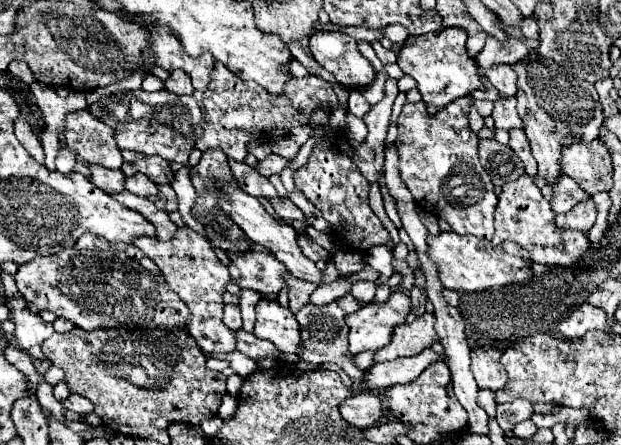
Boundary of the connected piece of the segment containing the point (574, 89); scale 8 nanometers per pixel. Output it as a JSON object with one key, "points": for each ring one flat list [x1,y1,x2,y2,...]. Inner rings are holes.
{"points":[[529,59,513,65,519,79,517,79,517,111,525,123,525,135,531,141,533,157,539,163,537,177,545,179,547,183,555,183,561,177,561,147,569,143,577,143,583,135,593,141,599,135,599,127,603,123,599,95,593,83,583,81,575,75,567,75,561,65,543,59]]}

